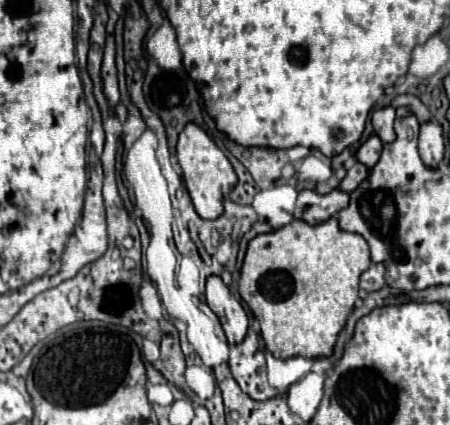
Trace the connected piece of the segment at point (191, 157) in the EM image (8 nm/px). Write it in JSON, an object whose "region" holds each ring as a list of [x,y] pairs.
{"region":[[[189,122],[177,140],[177,162],[183,172],[183,184],[191,196],[191,202],[201,218],[215,220],[223,208],[221,200],[229,194],[229,190],[235,186],[237,176],[233,172],[231,162],[227,156],[217,148],[217,144],[207,136],[205,130],[201,130],[197,124]]]}

